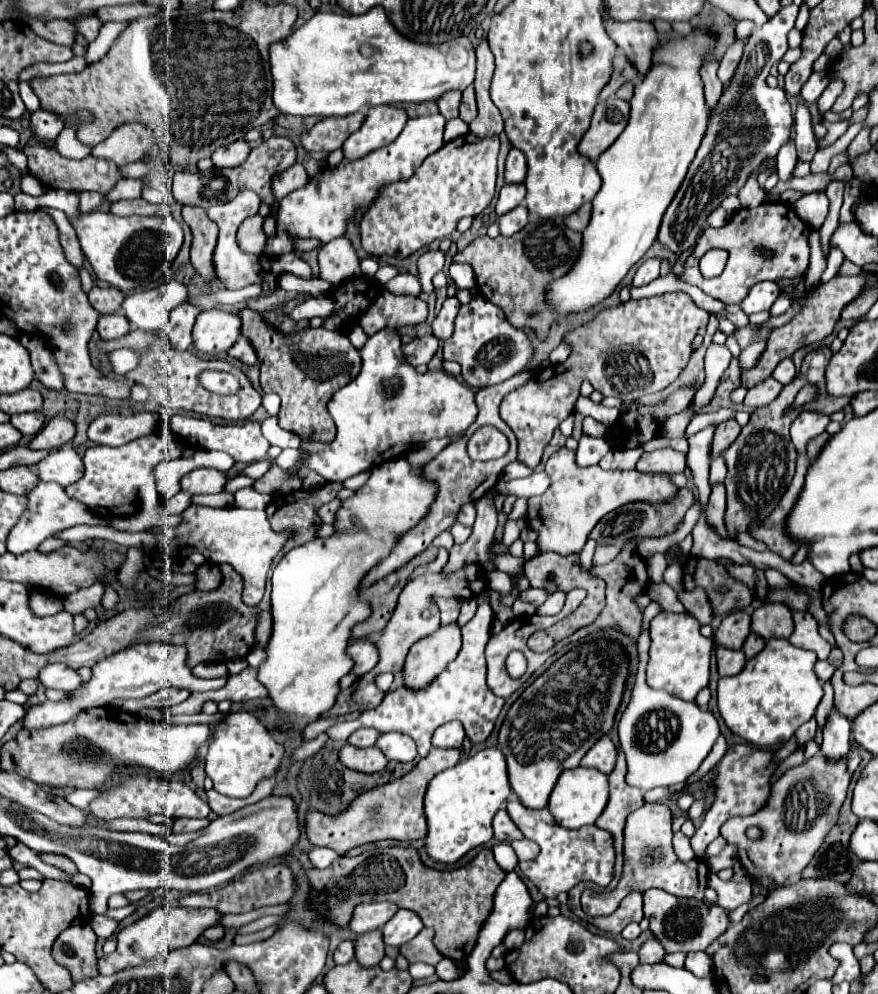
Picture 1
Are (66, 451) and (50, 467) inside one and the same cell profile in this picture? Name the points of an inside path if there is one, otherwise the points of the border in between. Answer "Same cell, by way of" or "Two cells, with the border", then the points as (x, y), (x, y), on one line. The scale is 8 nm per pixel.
Same cell, by way of (58, 460)

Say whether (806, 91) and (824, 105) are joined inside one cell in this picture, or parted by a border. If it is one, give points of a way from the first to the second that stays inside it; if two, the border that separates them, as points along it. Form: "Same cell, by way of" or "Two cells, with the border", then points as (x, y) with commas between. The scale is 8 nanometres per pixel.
Two cells, with the border (816, 102), (821, 97), (823, 90), (827, 88), (829, 82), (832, 81), (832, 79)

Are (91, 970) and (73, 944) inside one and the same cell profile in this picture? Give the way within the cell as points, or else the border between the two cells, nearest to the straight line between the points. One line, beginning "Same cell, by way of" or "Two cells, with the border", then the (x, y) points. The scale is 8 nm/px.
Same cell, by way of (91, 965)

